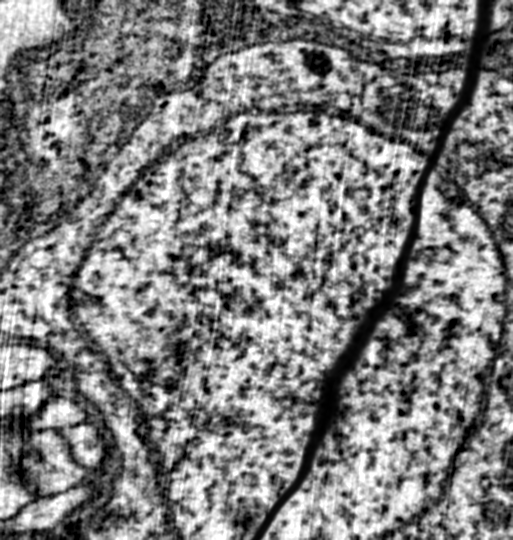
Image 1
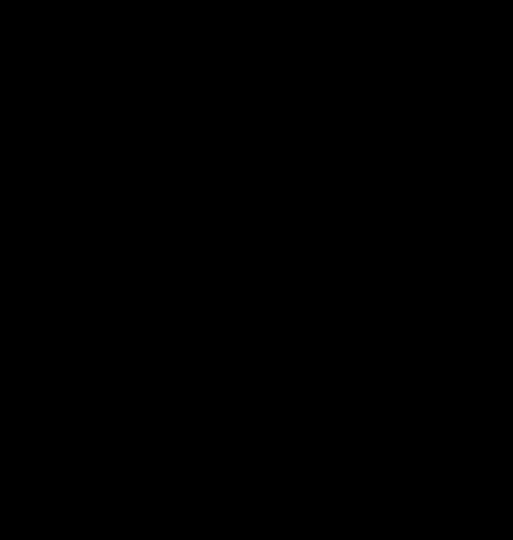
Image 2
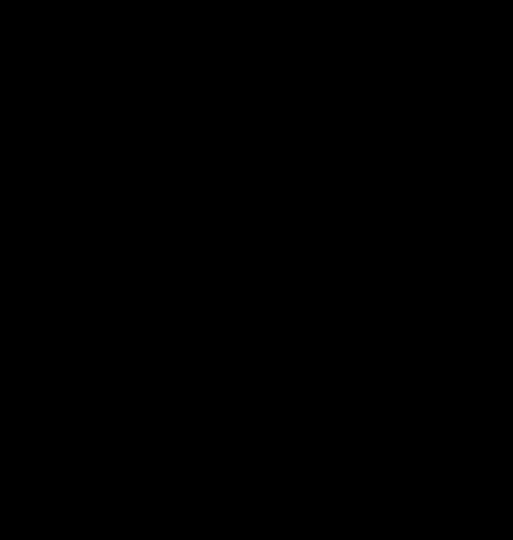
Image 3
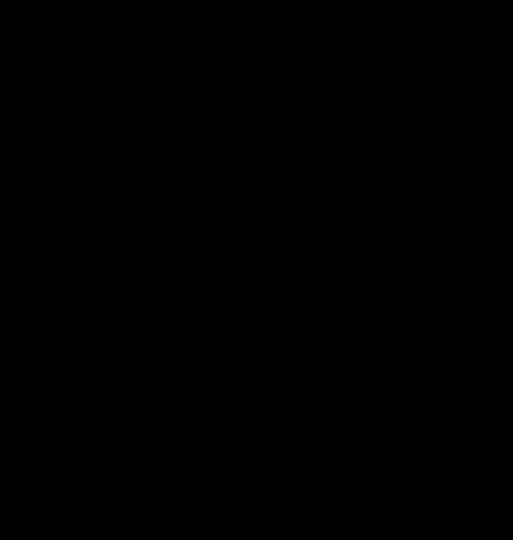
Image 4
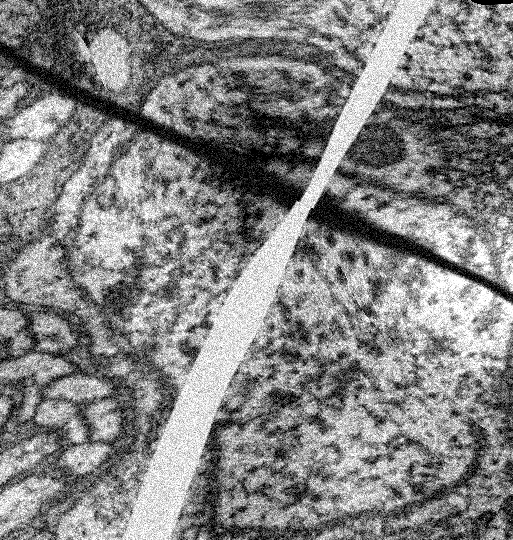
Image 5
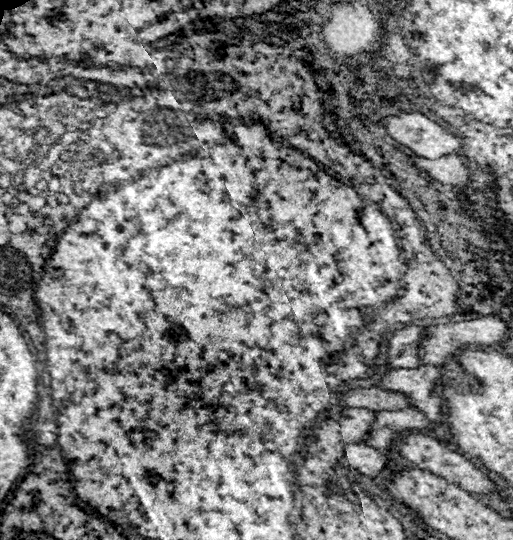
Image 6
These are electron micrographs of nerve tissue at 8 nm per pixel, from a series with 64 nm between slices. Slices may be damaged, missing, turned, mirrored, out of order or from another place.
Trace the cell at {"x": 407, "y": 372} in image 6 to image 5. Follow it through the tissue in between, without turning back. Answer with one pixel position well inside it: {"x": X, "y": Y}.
{"x": 35, "y": 370}

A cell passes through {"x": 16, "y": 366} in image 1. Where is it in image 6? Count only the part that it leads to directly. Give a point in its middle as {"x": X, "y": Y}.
{"x": 403, "y": 344}

